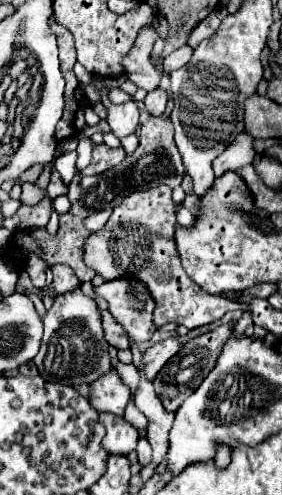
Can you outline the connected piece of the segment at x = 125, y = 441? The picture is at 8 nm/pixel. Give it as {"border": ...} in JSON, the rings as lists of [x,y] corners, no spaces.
{"border":[[[100,413],[100,423],[106,427],[106,437],[102,439],[102,447],[110,455],[128,455],[136,449],[138,431],[124,417],[112,413]]]}

